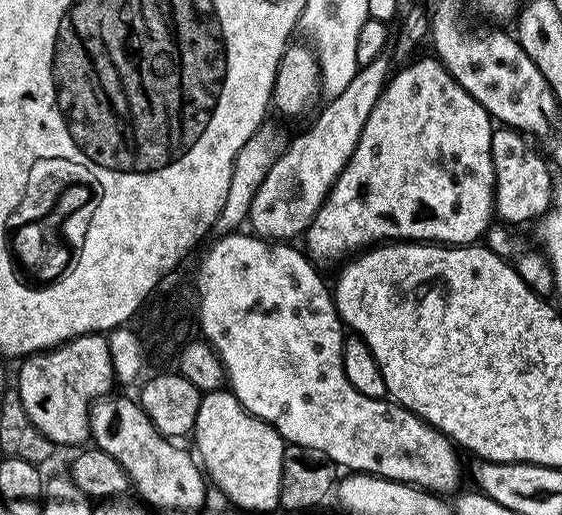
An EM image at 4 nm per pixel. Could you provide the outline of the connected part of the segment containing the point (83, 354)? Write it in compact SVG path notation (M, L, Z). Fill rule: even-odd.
M102 333L78 335L49 351L25 356L21 363L16 390L28 417L32 417L32 425L55 445L85 444L90 439L91 403L109 396L116 387L109 338Z

